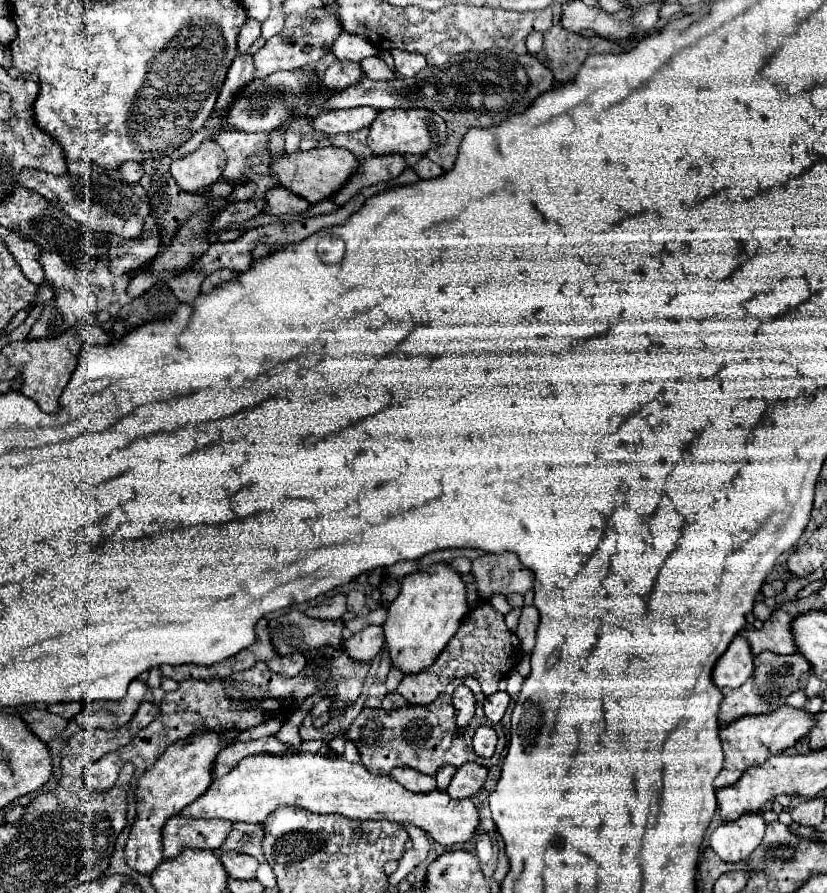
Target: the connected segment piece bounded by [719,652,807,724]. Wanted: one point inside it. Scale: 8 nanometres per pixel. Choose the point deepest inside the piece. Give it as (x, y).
(767, 689)

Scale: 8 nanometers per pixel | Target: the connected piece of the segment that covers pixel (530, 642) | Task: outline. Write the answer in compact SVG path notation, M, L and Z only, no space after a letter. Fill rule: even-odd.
M525 606L523 614L519 618L519 628L517 636L521 640L523 652L531 652L535 646L535 636L537 636L537 626L539 626L539 610L535 606Z

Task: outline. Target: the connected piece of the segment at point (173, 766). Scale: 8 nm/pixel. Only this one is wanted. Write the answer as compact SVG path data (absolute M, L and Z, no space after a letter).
M201 732L197 736L185 738L183 742L175 742L169 746L165 754L151 766L135 786L135 802L137 802L137 816L129 832L129 840L125 846L125 862L139 874L151 874L163 860L163 838L161 830L171 814L179 814L185 806L195 802L213 782L213 758L223 750L227 744L225 740L237 738L239 732L215 734L215 732Z

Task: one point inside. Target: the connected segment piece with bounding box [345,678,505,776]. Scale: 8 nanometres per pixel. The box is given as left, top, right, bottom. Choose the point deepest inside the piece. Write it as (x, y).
(424, 737)

